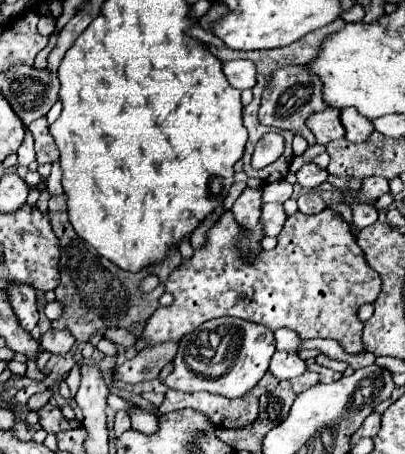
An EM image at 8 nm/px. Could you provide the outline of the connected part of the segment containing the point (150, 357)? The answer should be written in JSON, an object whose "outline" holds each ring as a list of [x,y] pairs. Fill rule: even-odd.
{"outline":[[[162,342],[156,346],[148,346],[140,350],[132,360],[116,366],[112,370],[114,380],[122,380],[126,384],[138,384],[144,380],[156,380],[160,370],[174,360],[178,352],[178,342]]]}

